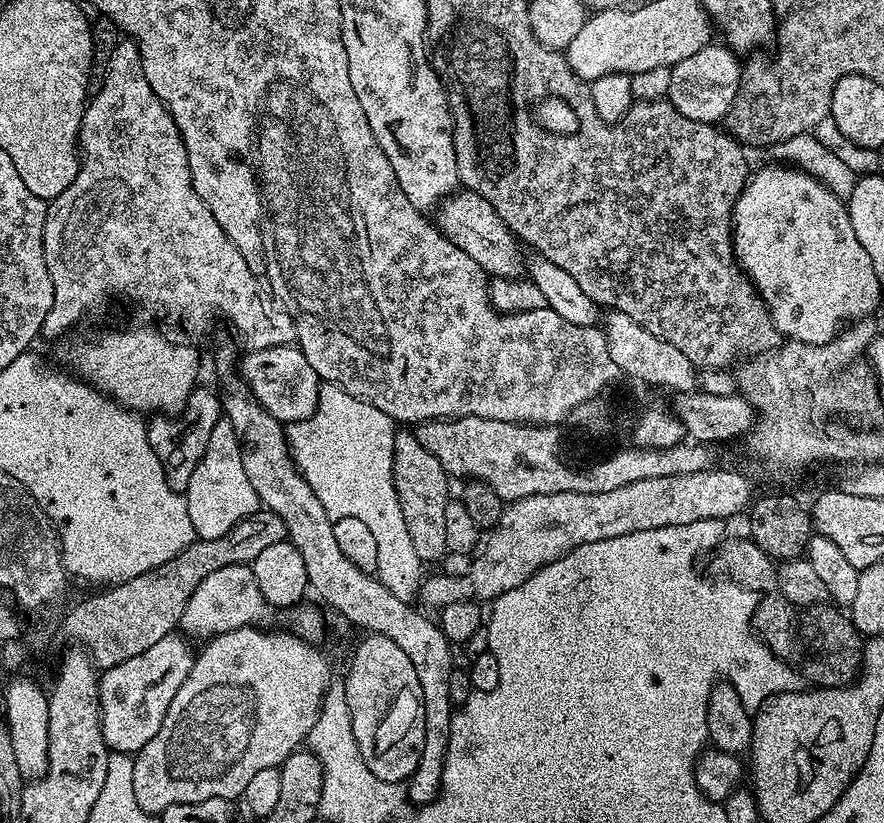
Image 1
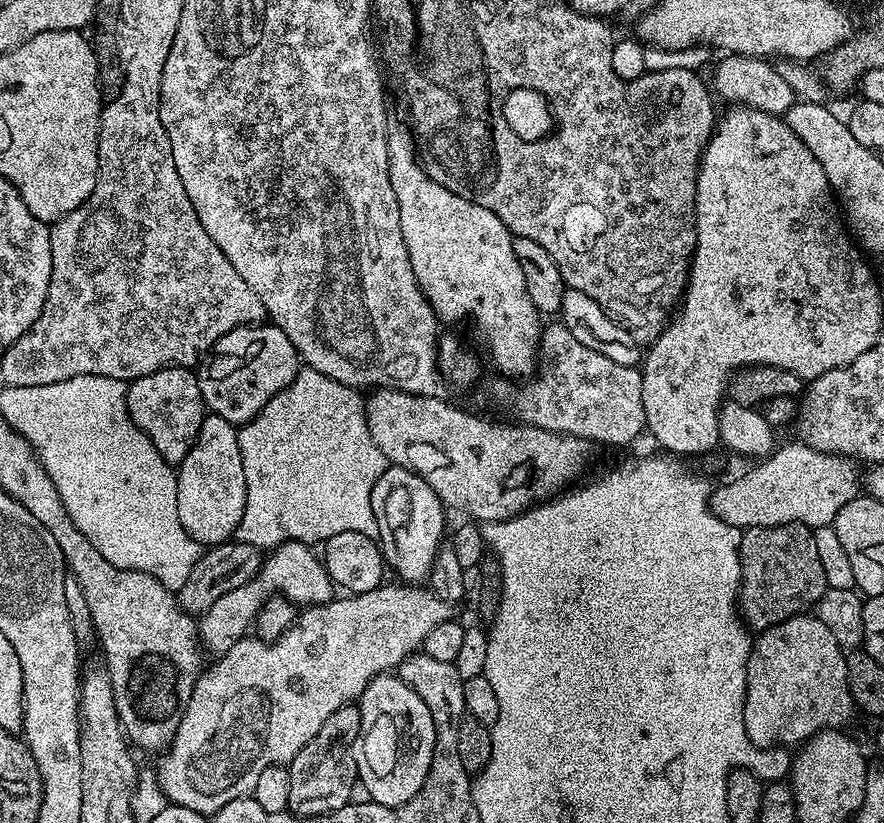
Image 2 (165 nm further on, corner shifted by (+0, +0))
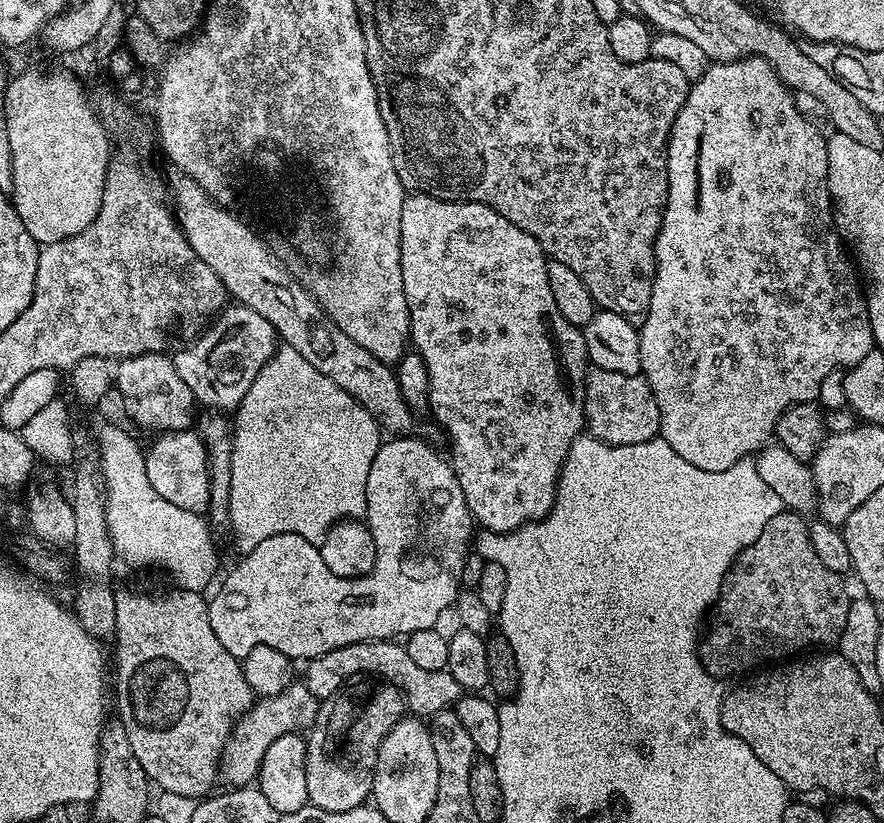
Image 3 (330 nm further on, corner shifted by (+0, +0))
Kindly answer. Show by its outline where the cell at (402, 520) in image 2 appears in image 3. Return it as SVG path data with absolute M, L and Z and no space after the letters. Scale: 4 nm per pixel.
M400 434L395 438L385 439L381 443L378 454L374 454L374 462L370 466L370 478L366 478L364 499L366 501L366 523L372 532L374 546L376 547L376 561L365 576L347 580L338 574L334 574L328 569L326 562L322 562L322 554L319 547L298 534L274 534L270 538L258 542L258 546L254 546L254 550L243 553L239 557L240 561L229 570L228 577L224 580L224 585L216 592L216 597L211 597L208 600L210 626L214 626L214 634L218 634L218 642L222 642L222 646L226 646L226 650L230 650L230 654L243 658L246 654L250 654L250 650L254 650L254 646L270 646L274 650L286 654L288 659L293 662L307 662L316 656L326 654L330 650L338 650L342 646L350 646L354 642L406 638L414 630L435 628L441 623L439 621L440 615L447 608L449 611L455 605L456 596L462 590L460 582L462 566L465 558L468 557L470 545L474 540L474 531L472 532L474 521L470 510L466 506L466 498L462 495L462 486L458 486L456 481L456 475L451 463L445 457L443 460L426 441L415 440L414 437L415 435L412 434Z

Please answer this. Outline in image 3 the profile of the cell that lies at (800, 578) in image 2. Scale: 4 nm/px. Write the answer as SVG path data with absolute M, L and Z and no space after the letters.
M779 512L774 514L774 518L770 518L770 522L766 522L762 534L758 534L758 538L750 542L750 546L737 554L731 570L724 575L720 595L710 609L706 635L698 644L700 660L711 676L725 678L724 676L732 676L735 672L747 673L809 650L827 649L839 641L842 630L846 630L850 595L848 596L848 588L844 585L845 577L829 570L819 560L814 551L814 542L810 542L808 526L809 521L799 512Z

